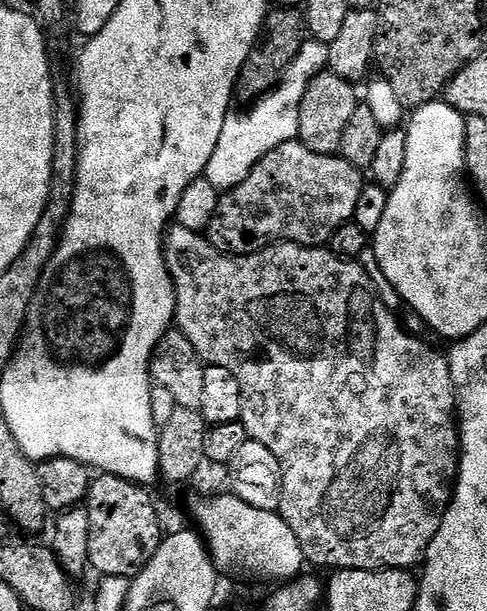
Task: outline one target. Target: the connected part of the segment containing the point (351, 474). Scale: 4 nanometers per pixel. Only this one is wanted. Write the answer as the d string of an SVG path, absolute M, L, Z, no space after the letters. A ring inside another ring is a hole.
M179 226L173 227L167 233L164 241L164 266L166 275L172 282L172 289L176 297L176 314L174 317L175 327L187 338L192 344L192 348L196 351L196 355L200 357L205 365L214 367L224 367L237 379L240 387L241 410L239 423L244 423L244 428L248 431L247 435L253 440L257 440L262 446L266 446L266 450L270 450L270 454L274 454L274 458L280 464L280 506L279 515L283 516L284 521L290 526L290 530L294 530L294 534L298 538L298 542L304 551L304 559L309 565L317 564L320 568L328 568L327 570L366 570L367 572L382 572L386 568L399 568L401 570L411 569L411 564L421 559L424 549L432 540L433 533L436 532L436 525L440 523L442 509L445 507L446 501L450 496L450 472L448 476L448 464L444 461L444 451L447 450L448 444L444 441L444 435L448 432L448 411L454 408L454 389L452 386L452 370L449 361L444 361L436 352L431 352L426 345L420 340L415 340L412 336L407 336L404 332L399 332L396 328L383 328L380 325L380 316L376 313L376 292L372 289L372 284L368 281L368 276L359 268L356 262L351 259L344 259L336 256L335 253L329 251L327 247L317 246L315 248L305 248L302 244L269 244L266 248L261 248L258 252L250 252L246 256L233 256L225 254L221 249L213 246L207 239L203 240L203 235L191 232L188 228Z

